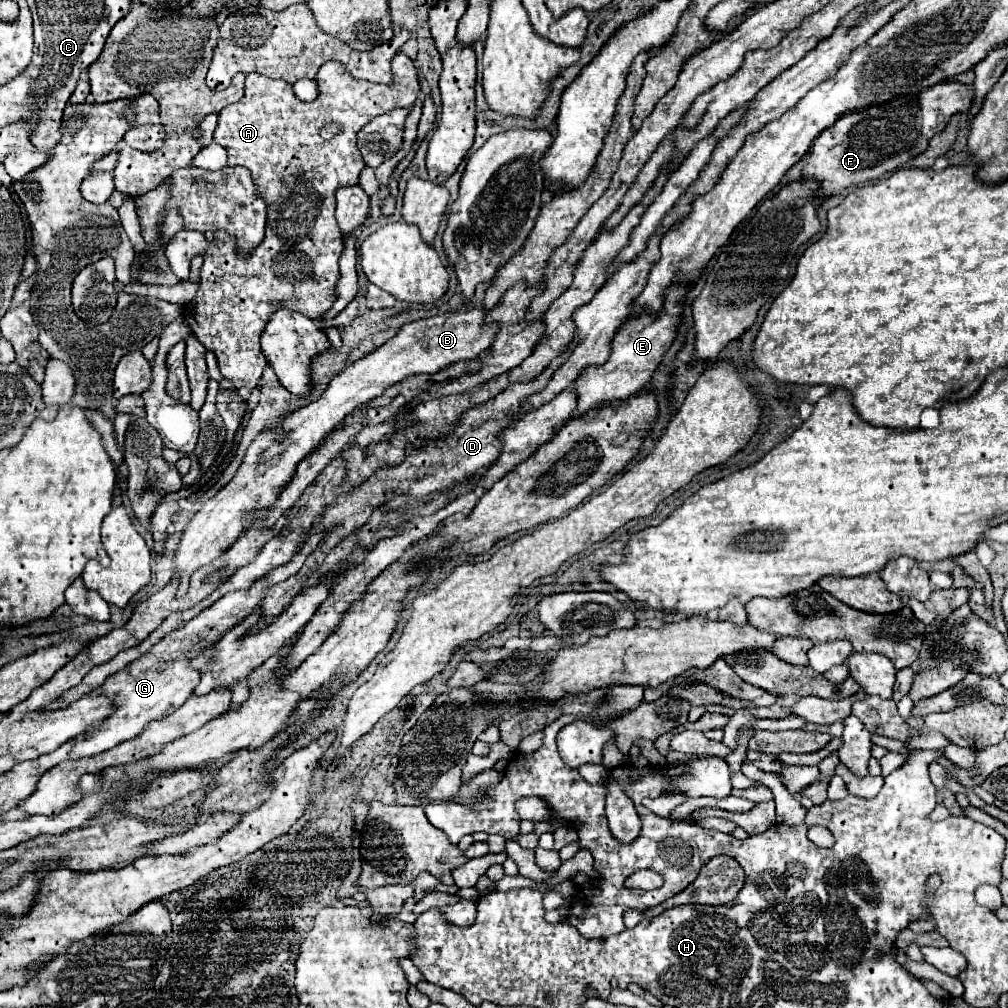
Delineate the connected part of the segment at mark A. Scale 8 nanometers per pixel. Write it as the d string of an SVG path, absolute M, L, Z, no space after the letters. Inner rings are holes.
M398 53L392 61L394 83L392 85L378 85L362 79L350 77L344 65L338 61L328 61L318 71L318 85L320 95L314 103L302 103L294 97L292 85L286 81L276 81L266 75L250 73L246 75L246 95L232 105L226 105L220 111L218 127L214 131L214 141L220 143L228 151L228 165L230 167L246 167L258 189L258 197L266 201L268 221L266 221L266 235L258 249L250 253L250 257L238 257L236 241L228 233L216 231L214 241L208 243L196 231L180 231L176 233L170 243L166 245L166 257L176 275L190 271L190 261L198 255L204 257L200 275L200 287L196 297L188 305L186 321L198 341L214 351L218 359L218 367L222 377L232 381L240 393L240 397L248 399L250 391L258 385L262 371L267 361L260 349L260 335L271 312L278 307L286 307L292 311L300 311L310 319L320 319L334 303L334 287L340 279L338 259L344 249L342 233L338 229L334 209L336 209L336 189L344 185L356 185L360 171L364 169L362 155L356 147L356 133L376 115L392 111L396 107L410 107L418 97L418 77L412 59ZM324 123L340 123L342 131L332 141L324 141L320 137L320 127Z

